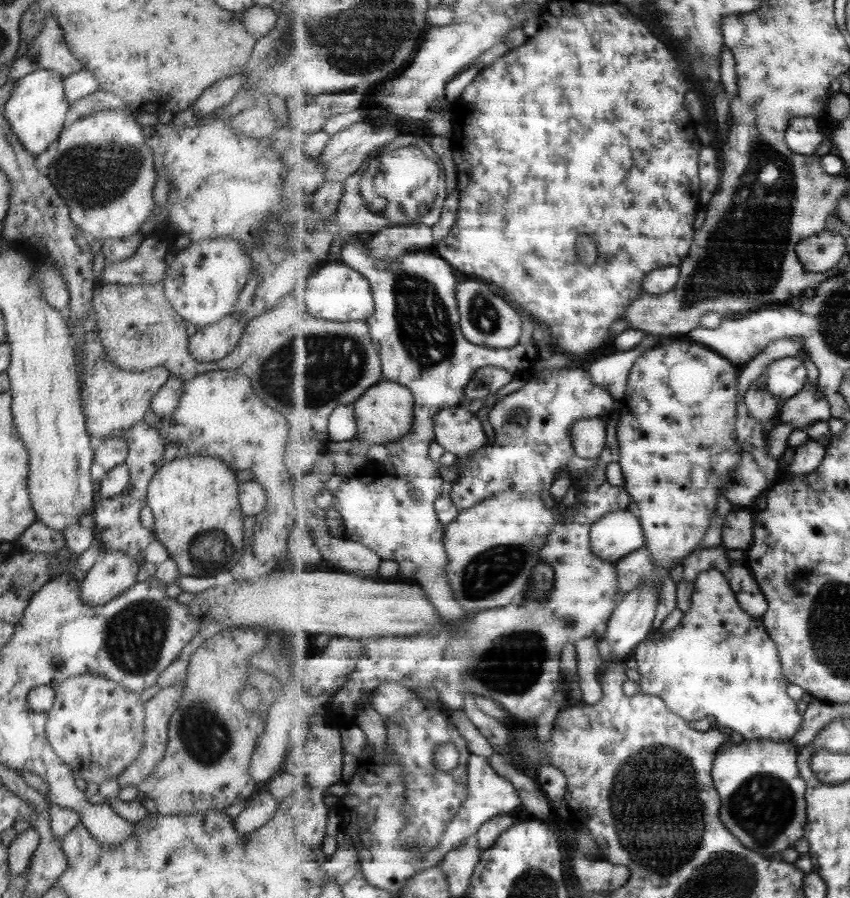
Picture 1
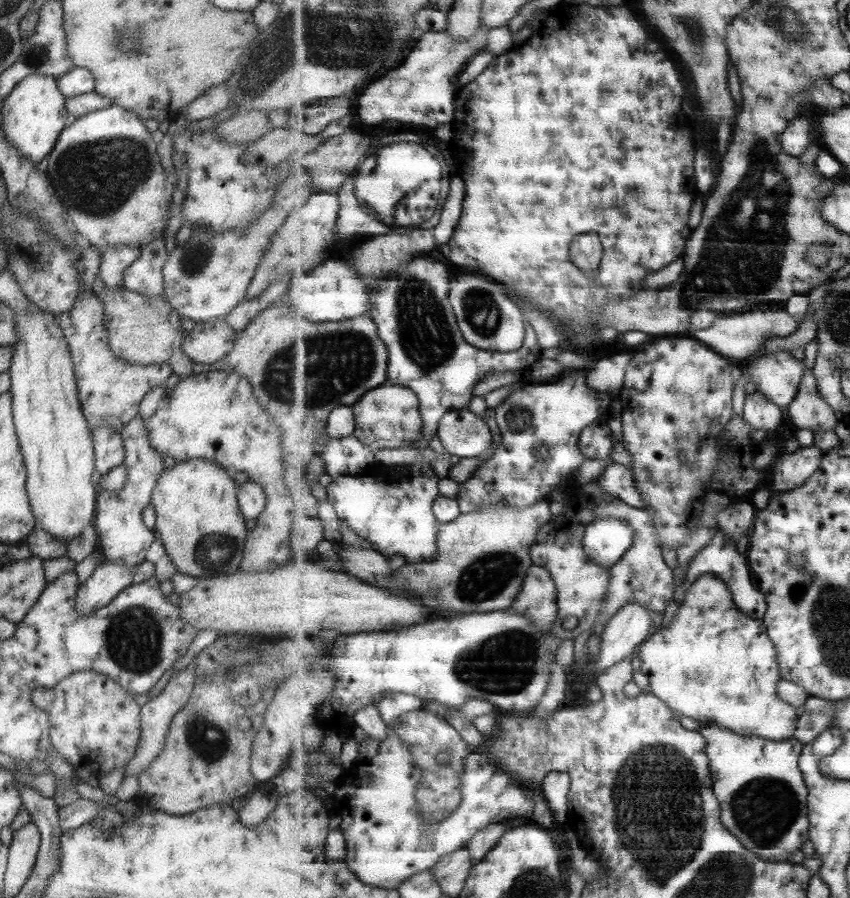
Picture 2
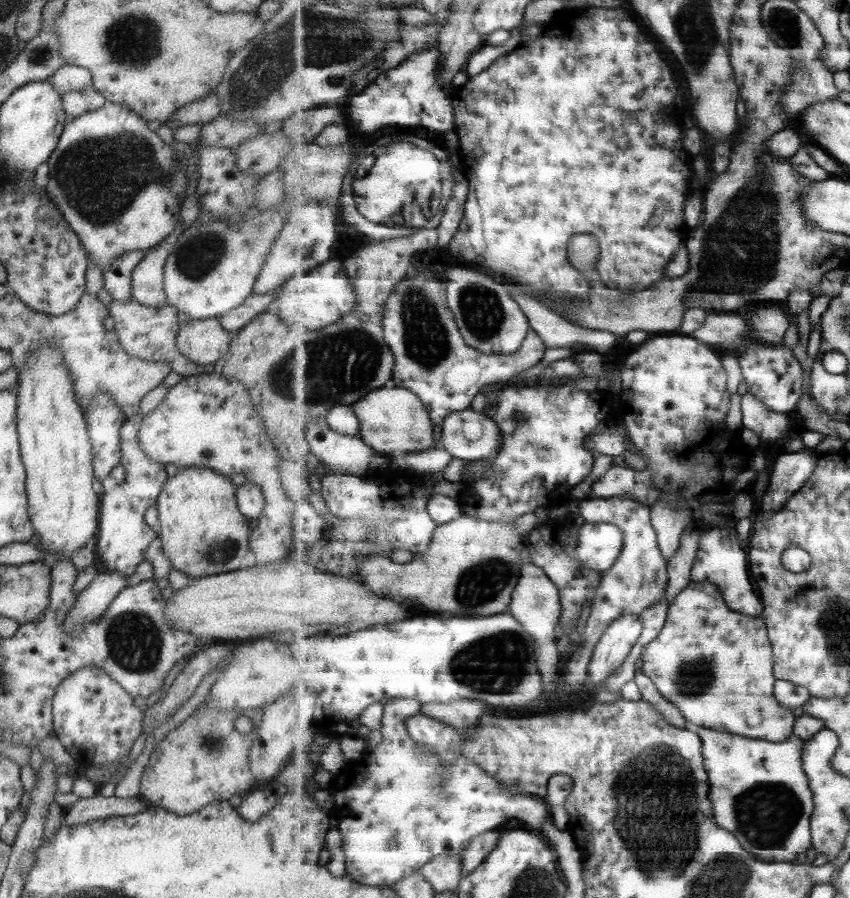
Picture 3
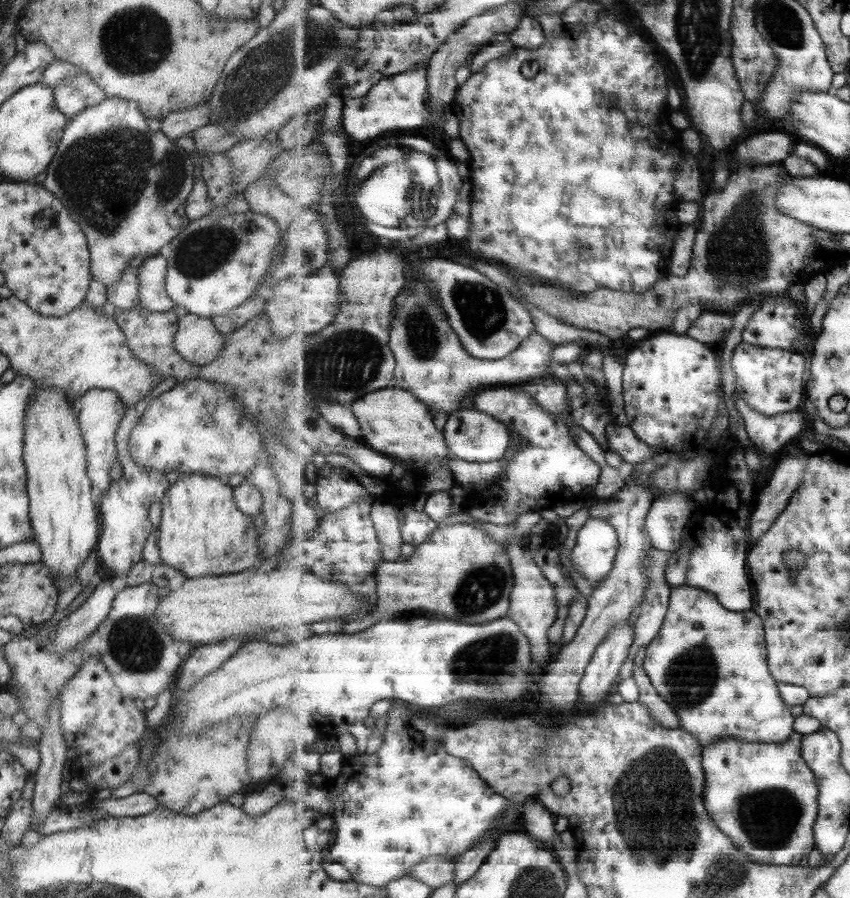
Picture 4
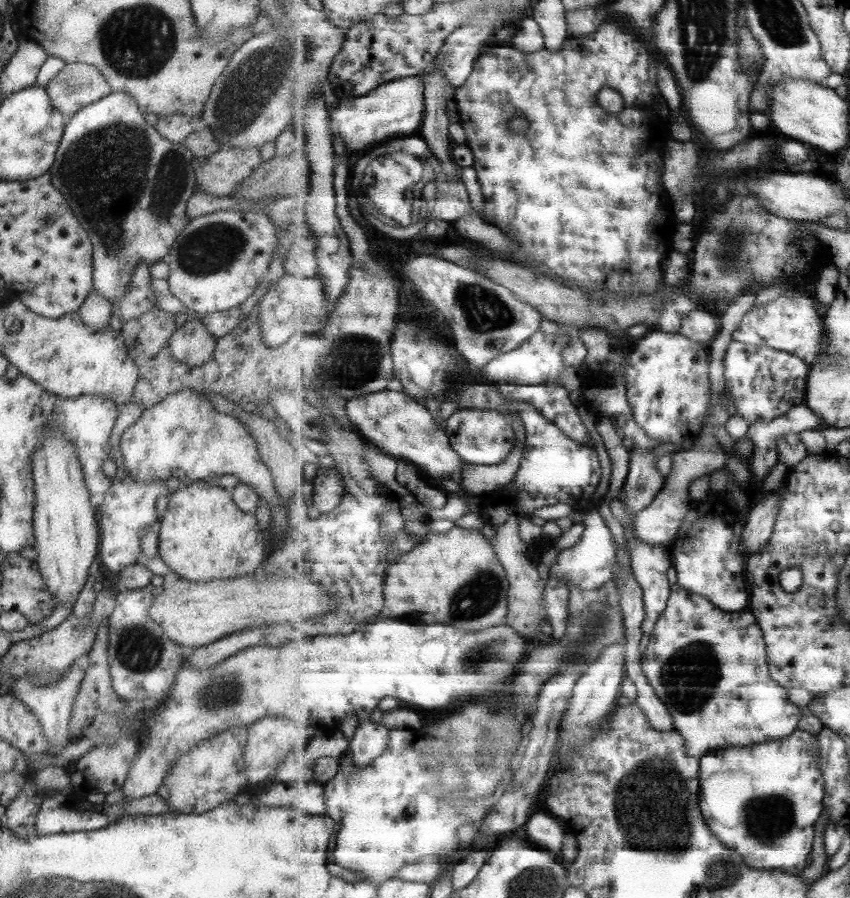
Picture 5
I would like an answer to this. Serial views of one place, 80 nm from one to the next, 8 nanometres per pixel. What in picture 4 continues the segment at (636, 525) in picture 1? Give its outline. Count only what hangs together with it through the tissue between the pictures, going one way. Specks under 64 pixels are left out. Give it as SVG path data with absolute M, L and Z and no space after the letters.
M589 517L577 533L577 543L573 547L569 559L573 568L576 568L592 586L595 586L599 581L607 578L607 573L614 568L620 548L618 530L606 520Z

